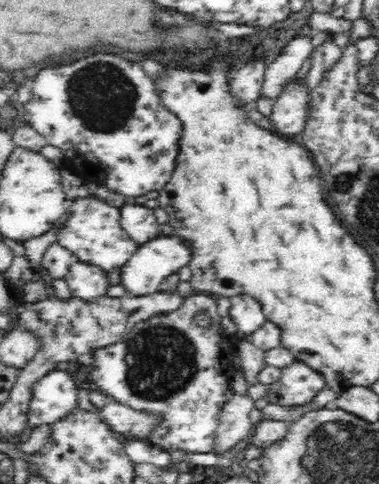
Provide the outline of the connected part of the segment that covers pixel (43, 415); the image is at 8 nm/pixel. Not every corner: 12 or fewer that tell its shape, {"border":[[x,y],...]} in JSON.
{"border":[[63,370],[33,386],[27,432],[79,408],[79,387]]}

